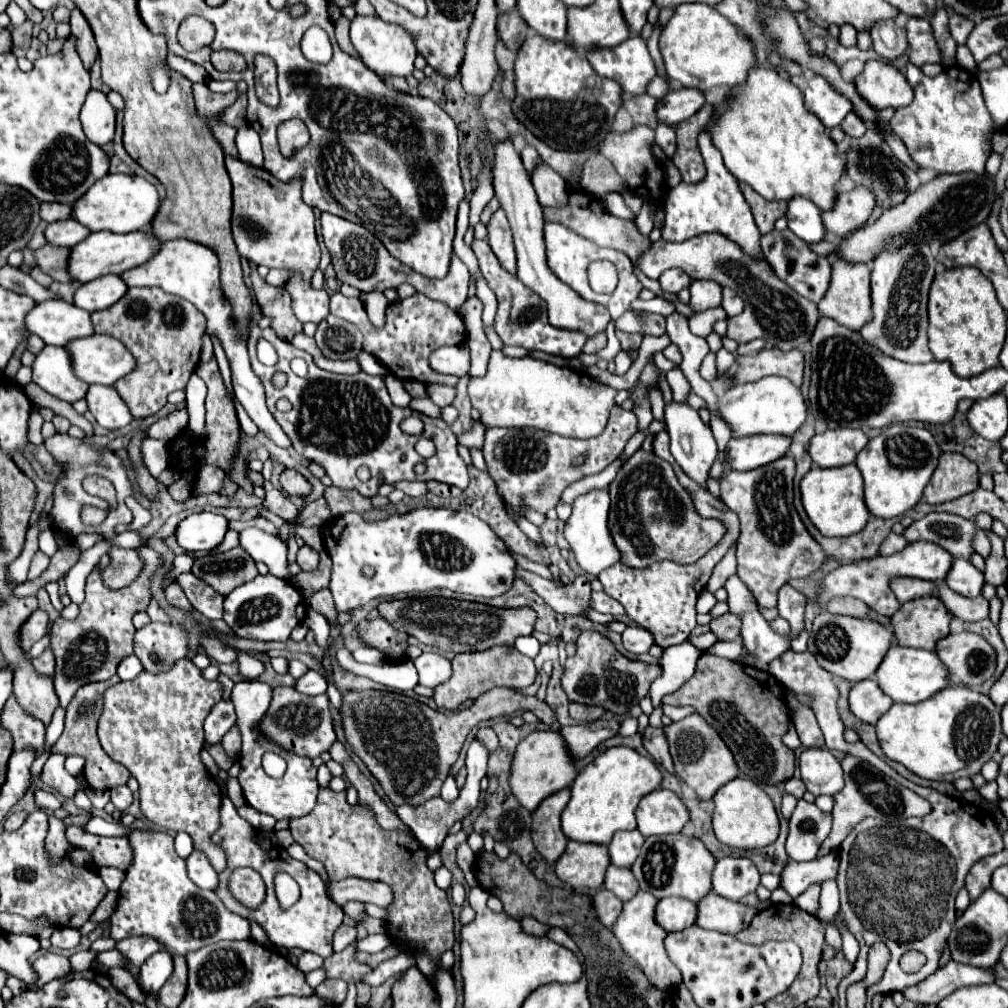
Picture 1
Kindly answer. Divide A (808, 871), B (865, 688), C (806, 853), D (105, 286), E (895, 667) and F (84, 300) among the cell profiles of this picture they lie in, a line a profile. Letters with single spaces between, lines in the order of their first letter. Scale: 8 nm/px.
A
B
C
D F
E

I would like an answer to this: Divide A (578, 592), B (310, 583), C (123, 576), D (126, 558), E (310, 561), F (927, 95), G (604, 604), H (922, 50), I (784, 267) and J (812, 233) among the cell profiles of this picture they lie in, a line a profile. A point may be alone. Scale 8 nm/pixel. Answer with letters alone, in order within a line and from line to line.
A
B
C D
E
F
G
H
I
J

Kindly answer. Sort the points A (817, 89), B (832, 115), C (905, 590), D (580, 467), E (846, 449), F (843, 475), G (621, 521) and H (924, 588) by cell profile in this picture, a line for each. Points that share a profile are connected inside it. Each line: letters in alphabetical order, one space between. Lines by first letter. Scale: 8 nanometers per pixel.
A B
C H
D
E
F
G

